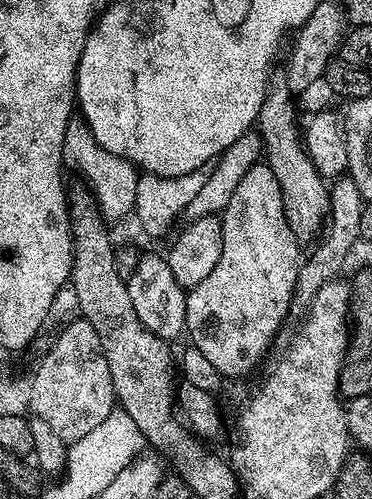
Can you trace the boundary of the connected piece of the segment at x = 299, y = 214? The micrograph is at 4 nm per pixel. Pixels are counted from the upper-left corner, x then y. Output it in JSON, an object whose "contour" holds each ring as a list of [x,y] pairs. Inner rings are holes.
{"contour":[[[280,68],[273,69],[268,84],[268,95],[265,96],[260,109],[258,133],[262,139],[266,165],[272,169],[274,176],[278,176],[278,188],[282,190],[282,204],[286,220],[290,224],[290,232],[294,232],[297,242],[308,244],[319,235],[324,219],[328,216],[329,187],[304,150],[298,122],[296,126],[296,112],[292,108],[292,101],[294,95],[287,86],[285,71]]]}

